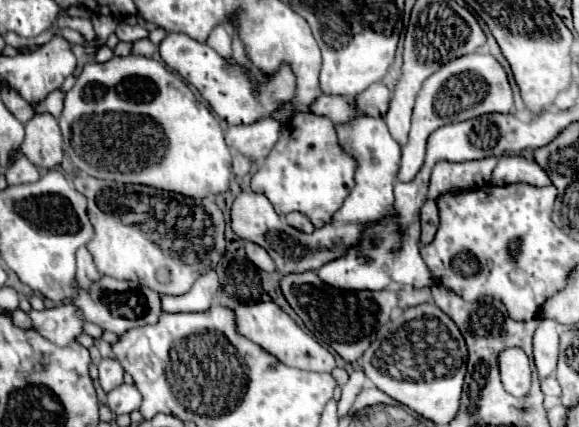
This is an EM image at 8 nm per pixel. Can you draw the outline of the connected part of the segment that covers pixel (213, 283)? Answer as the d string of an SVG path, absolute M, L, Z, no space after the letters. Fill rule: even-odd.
M208 270L194 282L194 286L186 294L162 296L162 310L170 314L204 312L212 306L216 290L218 290L218 274L214 270Z

